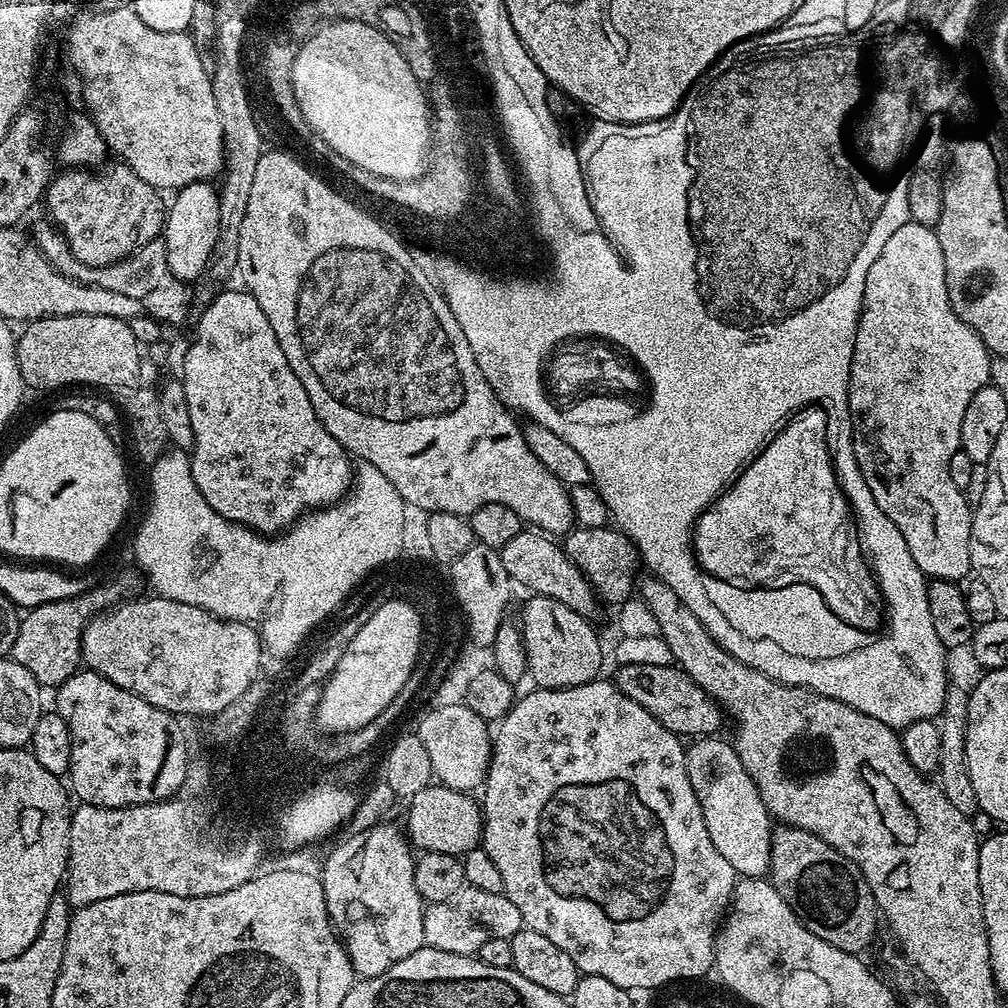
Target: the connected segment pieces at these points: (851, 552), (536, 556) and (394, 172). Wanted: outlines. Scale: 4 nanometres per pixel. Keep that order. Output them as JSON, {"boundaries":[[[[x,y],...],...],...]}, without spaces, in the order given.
{"boundaries":[[[[809,406],[795,413],[795,415],[785,423],[784,429],[782,429],[781,432],[753,458],[751,464],[732,481],[730,487],[721,492],[720,495],[704,509],[704,513],[696,520],[696,527],[694,529],[694,551],[696,553],[696,559],[700,561],[701,569],[709,572],[711,576],[718,577],[720,580],[743,582],[758,586],[771,583],[775,581],[772,579],[786,572],[788,575],[798,579],[795,581],[804,583],[807,587],[815,589],[826,602],[829,610],[850,626],[872,634],[885,623],[886,609],[884,606],[884,595],[880,593],[879,584],[876,583],[873,573],[865,564],[866,557],[863,551],[861,551],[852,508],[848,504],[848,499],[844,496],[844,491],[840,488],[840,483],[836,477],[836,468],[834,467],[834,457],[828,448],[828,416],[825,414],[823,408],[819,406]]],[[[528,530],[519,536],[510,538],[506,546],[499,548],[502,566],[506,566],[506,574],[517,585],[529,588],[529,593],[538,596],[549,596],[574,610],[579,616],[595,617],[598,597],[592,584],[584,576],[570,557],[565,554],[563,547],[555,539],[549,538],[539,530]]],[[[334,20],[316,29],[303,44],[292,63],[292,86],[302,118],[342,158],[350,158],[354,166],[370,170],[382,178],[416,180],[423,176],[429,160],[432,143],[430,100],[424,97],[421,81],[414,78],[406,58],[374,26],[353,20]]]]}

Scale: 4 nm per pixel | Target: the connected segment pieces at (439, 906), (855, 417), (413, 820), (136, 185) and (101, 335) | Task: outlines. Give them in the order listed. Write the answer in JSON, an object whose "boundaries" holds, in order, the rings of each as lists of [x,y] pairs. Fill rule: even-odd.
{"boundaries":[[[[467,886],[458,890],[458,894],[453,894],[451,898],[446,898],[446,902],[434,902],[427,905],[424,910],[424,921],[422,922],[424,942],[427,947],[434,950],[446,950],[450,954],[458,954],[459,956],[470,956],[479,953],[481,946],[489,938],[511,940],[512,936],[518,934],[518,930],[522,927],[525,927],[525,923],[522,914],[518,914],[518,906],[514,906],[514,902],[510,902],[510,898],[504,895],[503,892],[486,894],[486,890],[478,890]]],[[[911,222],[898,226],[894,234],[882,246],[882,254],[874,258],[874,266],[870,266],[870,274],[866,274],[866,290],[860,307],[860,321],[856,327],[856,341],[852,355],[852,369],[848,379],[848,409],[852,419],[852,441],[854,442],[854,458],[862,470],[862,478],[866,478],[866,486],[870,486],[870,494],[874,494],[874,502],[882,506],[882,514],[902,530],[902,538],[906,538],[906,546],[910,546],[910,554],[914,554],[914,562],[924,571],[925,577],[937,580],[963,581],[964,575],[972,572],[970,558],[970,530],[972,529],[973,509],[970,507],[965,493],[954,482],[950,482],[950,458],[960,451],[960,435],[962,434],[962,414],[966,414],[966,406],[970,406],[970,398],[978,390],[989,387],[993,357],[982,342],[982,338],[973,328],[966,326],[958,314],[950,306],[950,298],[946,290],[946,262],[942,262],[942,246],[938,246],[935,228],[927,228]]],[[[439,782],[427,784],[418,790],[418,794],[411,796],[406,804],[406,835],[413,849],[463,857],[465,852],[477,848],[484,835],[484,813],[477,797],[476,800],[474,797]]],[[[116,162],[113,168],[107,168],[99,174],[88,170],[61,171],[61,176],[53,175],[43,198],[51,223],[63,232],[70,250],[74,250],[74,258],[82,258],[82,262],[95,268],[118,262],[157,239],[164,231],[166,215],[161,193],[138,178],[125,163]]],[[[78,313],[73,316],[48,316],[42,317],[40,320],[30,320],[23,325],[24,333],[19,333],[16,341],[16,357],[18,358],[18,370],[22,374],[25,385],[29,389],[39,390],[38,388],[60,388],[63,384],[93,384],[93,389],[104,390],[100,388],[109,388],[115,390],[118,388],[131,388],[137,383],[136,380],[140,376],[140,356],[142,360],[142,346],[134,338],[134,334],[130,330],[128,321],[119,320],[114,317],[100,317],[94,314]]]]}

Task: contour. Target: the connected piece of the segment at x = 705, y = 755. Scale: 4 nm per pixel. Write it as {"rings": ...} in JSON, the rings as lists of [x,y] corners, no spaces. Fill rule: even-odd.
{"rings":[[[696,738],[687,745],[686,770],[690,786],[694,786],[706,830],[710,830],[710,842],[714,842],[718,854],[722,854],[741,877],[764,878],[769,875],[774,821],[768,815],[754,780],[746,774],[746,766],[742,766],[742,758],[738,758],[735,747],[720,739]]]}

